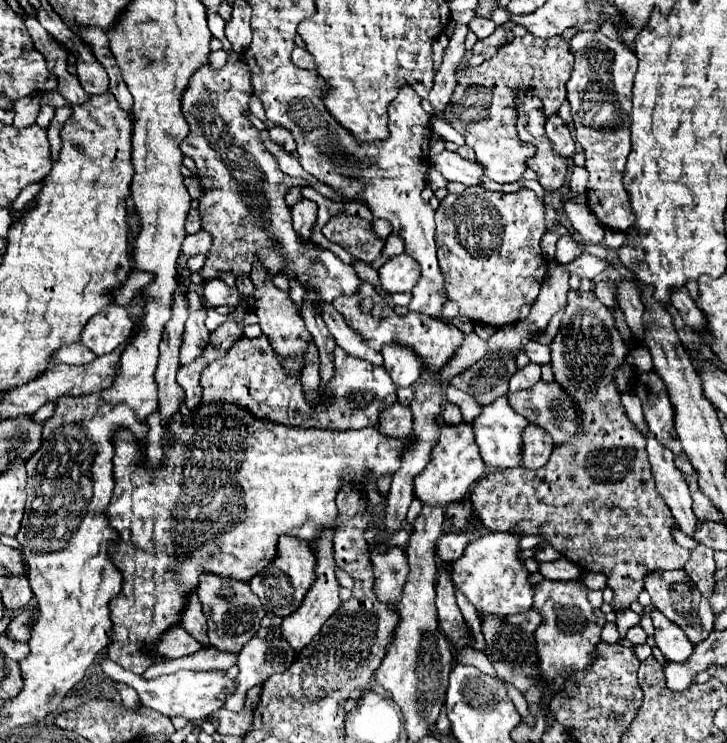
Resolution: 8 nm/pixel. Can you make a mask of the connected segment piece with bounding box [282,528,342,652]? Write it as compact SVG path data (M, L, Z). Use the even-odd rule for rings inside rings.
M324 528L316 540L314 540L314 552L316 552L316 580L312 584L312 588L306 592L304 602L300 604L300 608L296 612L292 612L292 616L286 616L282 620L282 636L292 644L292 648L296 652L300 652L306 644L312 642L312 638L320 632L320 628L324 626L324 622L340 608L340 584L336 580L336 562L334 562L334 554L332 554L332 528Z

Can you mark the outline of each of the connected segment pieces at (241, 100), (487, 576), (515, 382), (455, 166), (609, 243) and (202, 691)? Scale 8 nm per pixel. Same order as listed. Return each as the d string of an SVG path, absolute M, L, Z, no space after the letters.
M230 52L226 66L218 70L212 64L202 64L182 92L182 116L190 126L190 134L182 140L180 150L192 158L198 168L202 182L198 206L202 228L214 238L204 268L200 270L202 276L210 280L220 272L232 272L234 276L250 274L252 262L258 256L268 272L276 274L284 270L302 284L314 284L328 304L338 296L354 296L362 280L352 264L344 264L326 248L320 248L320 256L312 260L316 254L312 242L300 252L300 240L296 240L296 232L292 232L290 208L284 202L286 190L298 186L298 178L278 168L278 160L266 150L260 132L248 120L250 94L248 66L236 52Z
M512 528L510 532L488 530L466 546L460 560L454 560L452 582L466 594L478 612L508 616L526 612L532 606L534 584L530 582L530 572L522 564L518 546L522 536L524 534L518 528Z
M530 362L528 366L520 368L512 380L510 380L510 392L518 392L518 390L528 390L532 388L536 382L540 380L540 366Z
M444 150L442 154L436 154L430 160L432 160L432 166L450 182L460 182L464 186L480 186L484 178L482 164L466 160L456 152Z
M606 230L606 236L604 236L604 240L602 240L602 244L604 244L606 248L614 248L614 250L620 248L624 242L626 242L626 234L624 234L624 232L618 234L618 232L608 232L608 230Z
M104 656L100 660L100 666L102 666L104 674L108 674L108 678L132 686L138 692L138 696L140 696L140 700L146 708L158 710L160 714L164 714L168 718L184 716L186 720L204 720L214 710L222 708L224 700L236 690L234 680L230 680L224 672L188 672L188 670L180 670L180 672L174 672L174 674L168 674L168 676L158 676L154 680L146 680L144 676L136 676L128 670L120 668L108 656Z

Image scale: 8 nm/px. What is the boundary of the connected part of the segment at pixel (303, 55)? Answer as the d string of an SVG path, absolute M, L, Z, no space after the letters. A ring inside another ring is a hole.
M294 48L292 62L302 70L314 70L314 60L312 60L312 56L308 56L308 52L304 48Z

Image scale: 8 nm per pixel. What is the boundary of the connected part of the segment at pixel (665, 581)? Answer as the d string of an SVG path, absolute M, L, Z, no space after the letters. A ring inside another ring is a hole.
M684 570L676 572L656 572L644 580L646 592L652 598L652 604L664 612L668 620L678 624L692 644L698 644L708 636L698 618L700 594L692 580L684 576Z

